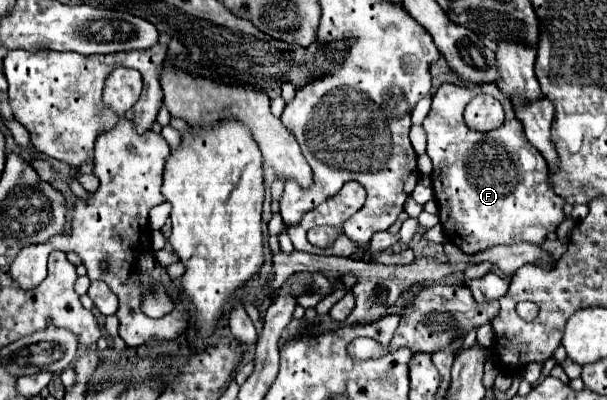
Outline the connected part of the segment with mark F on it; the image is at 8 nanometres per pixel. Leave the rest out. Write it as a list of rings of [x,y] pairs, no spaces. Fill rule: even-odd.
[[[444,83],[438,93],[432,97],[432,109],[424,119],[424,131],[428,135],[428,149],[434,169],[430,173],[432,179],[432,191],[434,199],[440,209],[440,223],[446,233],[446,237],[464,253],[474,255],[478,251],[486,251],[496,245],[506,243],[542,243],[550,231],[554,231],[564,221],[564,199],[554,195],[554,191],[548,185],[548,163],[536,151],[524,131],[522,123],[516,119],[512,111],[512,103],[494,83],[474,85],[474,87],[460,87],[452,83]],[[478,93],[488,93],[496,97],[506,113],[504,125],[500,129],[492,129],[488,133],[474,131],[464,121],[464,107],[474,99]]]

